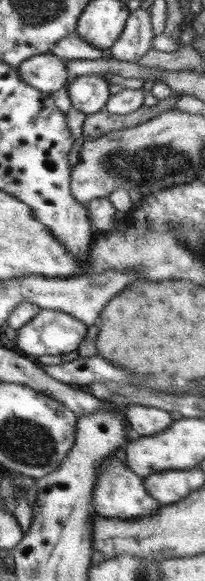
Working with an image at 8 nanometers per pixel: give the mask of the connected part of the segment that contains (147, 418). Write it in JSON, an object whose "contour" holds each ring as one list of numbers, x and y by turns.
{"contour":[[128,405,125,407,125,417,136,436,153,436,174,423,169,411,152,406]]}

